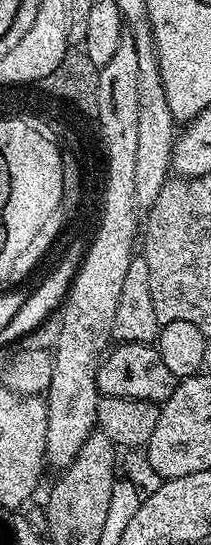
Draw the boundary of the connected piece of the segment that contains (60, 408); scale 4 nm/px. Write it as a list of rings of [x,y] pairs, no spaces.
[[[128,34],[122,36],[119,46],[115,49],[115,54],[108,60],[107,66],[100,68],[98,74],[98,110],[96,116],[96,127],[101,130],[100,147],[103,149],[103,165],[105,164],[105,197],[101,200],[101,221],[97,224],[97,233],[93,236],[93,241],[89,244],[89,249],[83,252],[83,259],[80,261],[77,274],[73,278],[72,284],[69,285],[69,293],[59,309],[59,317],[61,316],[61,325],[57,328],[57,349],[52,349],[53,373],[51,374],[51,382],[49,383],[48,392],[44,393],[43,399],[47,406],[47,446],[45,447],[45,462],[50,469],[64,470],[67,466],[71,466],[71,462],[75,460],[75,454],[79,454],[79,450],[83,450],[83,442],[87,442],[87,438],[97,428],[97,402],[99,393],[97,391],[97,367],[101,365],[103,357],[108,353],[113,340],[113,331],[111,330],[111,321],[115,318],[115,306],[119,303],[119,293],[123,287],[123,278],[127,274],[127,266],[132,262],[135,249],[133,249],[133,208],[137,204],[135,198],[135,153],[138,148],[138,127],[139,127],[139,57],[133,45],[133,40]]]

